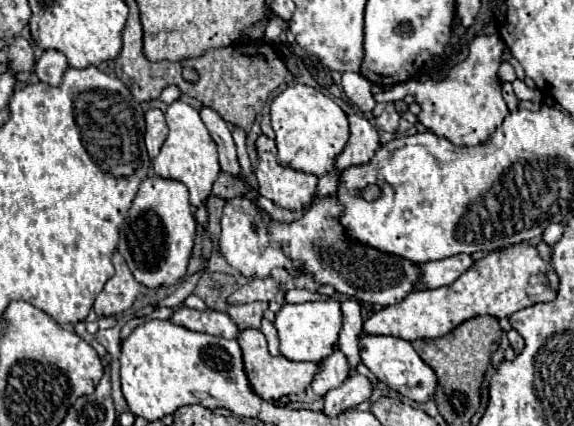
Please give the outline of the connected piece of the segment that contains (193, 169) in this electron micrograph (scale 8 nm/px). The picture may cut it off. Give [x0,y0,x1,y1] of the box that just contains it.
[154,101,220,207]

